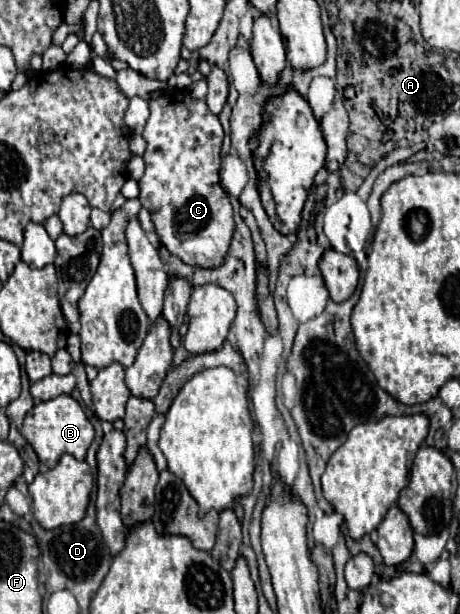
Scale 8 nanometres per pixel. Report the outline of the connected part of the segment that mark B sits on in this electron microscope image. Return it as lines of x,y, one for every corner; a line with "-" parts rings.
67,394
47,402
37,402
33,410
25,416
21,432
27,438
27,442
33,446
35,454
39,456
39,462
45,464
47,468
53,468
63,454
71,454
77,460
85,460
87,448
91,446
95,434
81,404

